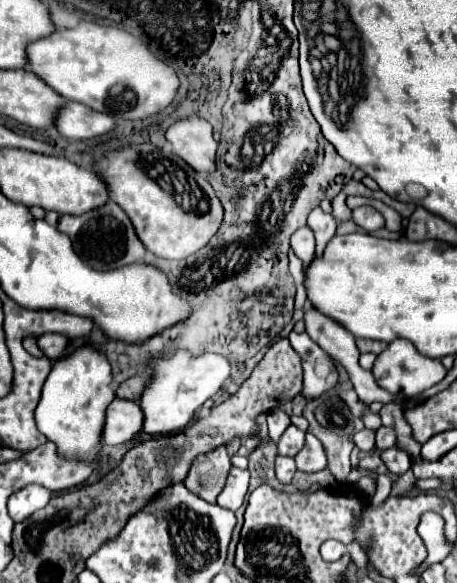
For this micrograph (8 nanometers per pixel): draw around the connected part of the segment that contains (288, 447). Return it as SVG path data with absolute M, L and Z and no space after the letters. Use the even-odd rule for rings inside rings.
M289 425L283 431L283 435L281 435L279 443L277 443L279 455L291 455L291 457L295 457L299 453L299 449L303 447L303 443L305 443L305 433L299 431L295 425Z

